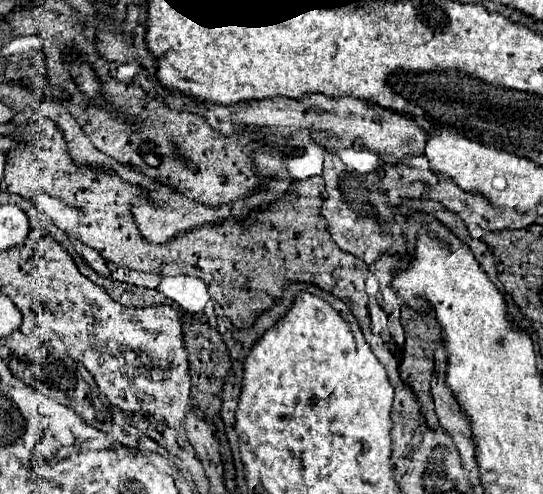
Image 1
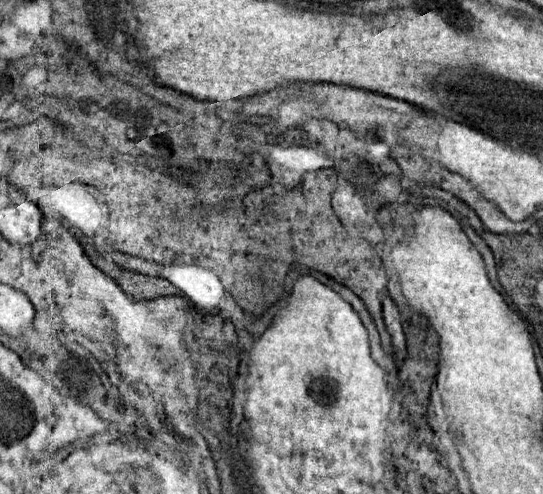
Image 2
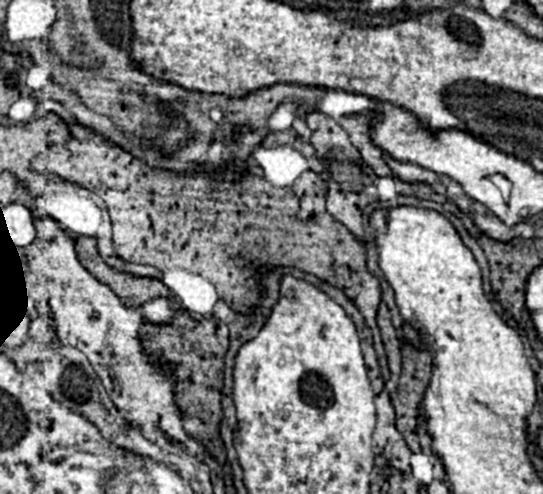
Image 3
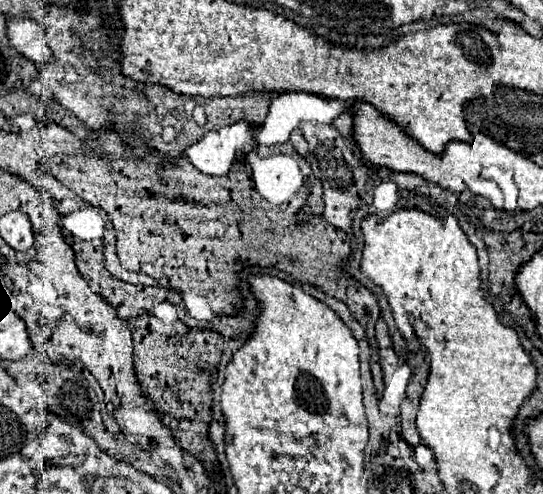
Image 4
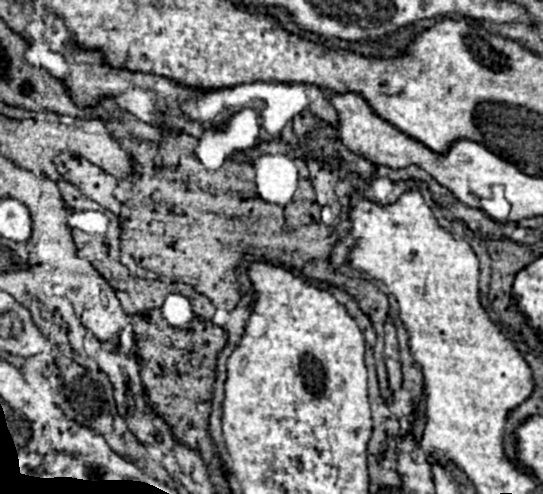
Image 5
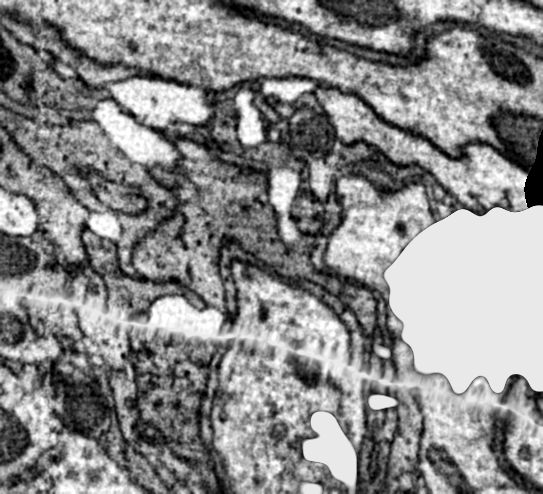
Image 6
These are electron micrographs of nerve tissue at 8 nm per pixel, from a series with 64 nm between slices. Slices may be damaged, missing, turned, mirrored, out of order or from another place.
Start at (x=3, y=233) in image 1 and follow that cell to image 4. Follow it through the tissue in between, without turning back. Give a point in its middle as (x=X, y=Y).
(x=15, y=228)

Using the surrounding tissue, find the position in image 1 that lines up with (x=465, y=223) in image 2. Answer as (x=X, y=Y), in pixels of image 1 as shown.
(x=453, y=231)

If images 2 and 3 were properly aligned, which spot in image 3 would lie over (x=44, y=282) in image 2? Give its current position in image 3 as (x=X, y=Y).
(x=38, y=285)

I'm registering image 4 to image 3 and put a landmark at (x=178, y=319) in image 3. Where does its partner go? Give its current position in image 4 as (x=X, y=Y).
(x=176, y=327)

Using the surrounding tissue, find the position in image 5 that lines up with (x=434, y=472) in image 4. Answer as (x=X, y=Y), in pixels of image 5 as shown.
(x=438, y=479)

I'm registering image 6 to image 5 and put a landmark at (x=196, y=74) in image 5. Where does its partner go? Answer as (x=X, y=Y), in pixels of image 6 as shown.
(x=198, y=72)

